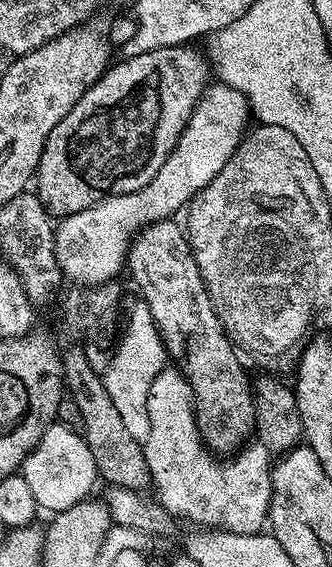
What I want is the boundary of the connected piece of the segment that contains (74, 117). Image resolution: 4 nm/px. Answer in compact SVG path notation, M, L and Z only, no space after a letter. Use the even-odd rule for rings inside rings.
M189 44L173 45L167 49L157 49L144 55L136 55L135 57L119 60L119 65L117 62L107 69L102 74L101 79L78 100L76 107L72 107L72 111L68 111L68 115L64 115L64 119L60 119L60 123L56 123L56 127L52 127L52 135L48 135L48 139L44 143L44 151L40 155L40 163L38 164L38 172L36 174L36 192L42 201L42 206L46 208L46 212L55 218L61 219L73 213L84 211L106 197L128 195L132 191L140 191L144 187L148 187L152 183L152 179L156 179L160 167L164 167L168 155L177 147L178 140L188 123L188 119L194 113L194 108L198 106L198 101L203 93L206 92L211 84L211 62L203 54L202 57Z

